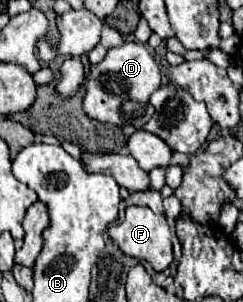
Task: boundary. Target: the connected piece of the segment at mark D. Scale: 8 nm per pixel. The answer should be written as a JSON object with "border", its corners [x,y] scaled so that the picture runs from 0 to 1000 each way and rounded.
{"border":[[[519,136],[510,149],[453,162],[403,215],[379,215],[346,275],[346,368],[362,387],[420,407],[461,407],[486,421],[543,414],[560,427],[584,427],[634,374],[617,315],[658,288],[658,275],[658,222],[609,162],[584,142]]]}

